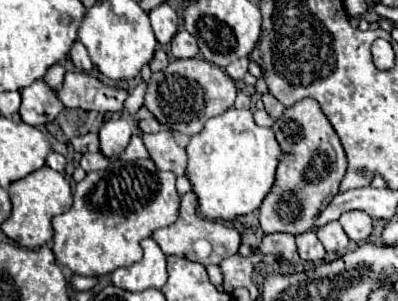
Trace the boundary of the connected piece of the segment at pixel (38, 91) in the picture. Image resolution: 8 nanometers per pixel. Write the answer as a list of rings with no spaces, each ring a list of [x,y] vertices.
[[[43,78],[21,90],[19,116],[23,122],[31,126],[45,126],[53,122],[61,114],[61,110],[63,104],[57,98],[57,92],[47,86]]]

